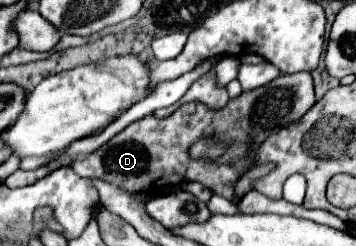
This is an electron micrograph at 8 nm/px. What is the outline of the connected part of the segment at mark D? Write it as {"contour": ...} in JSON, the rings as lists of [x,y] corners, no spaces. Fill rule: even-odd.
{"contour":[[[307,72],[281,74],[271,84],[259,86],[251,92],[243,92],[219,110],[207,108],[203,102],[187,102],[181,104],[167,118],[157,120],[155,116],[145,116],[129,124],[99,150],[87,154],[81,160],[75,160],[71,168],[83,178],[111,180],[111,184],[117,184],[129,192],[147,192],[149,188],[169,188],[175,184],[197,180],[213,194],[233,200],[239,174],[253,162],[249,144],[259,146],[269,134],[277,132],[283,126],[289,126],[291,122],[297,122],[315,102],[313,78]],[[201,134],[215,136],[223,142],[233,140],[235,144],[215,162],[195,160],[191,164],[189,146]]]}

